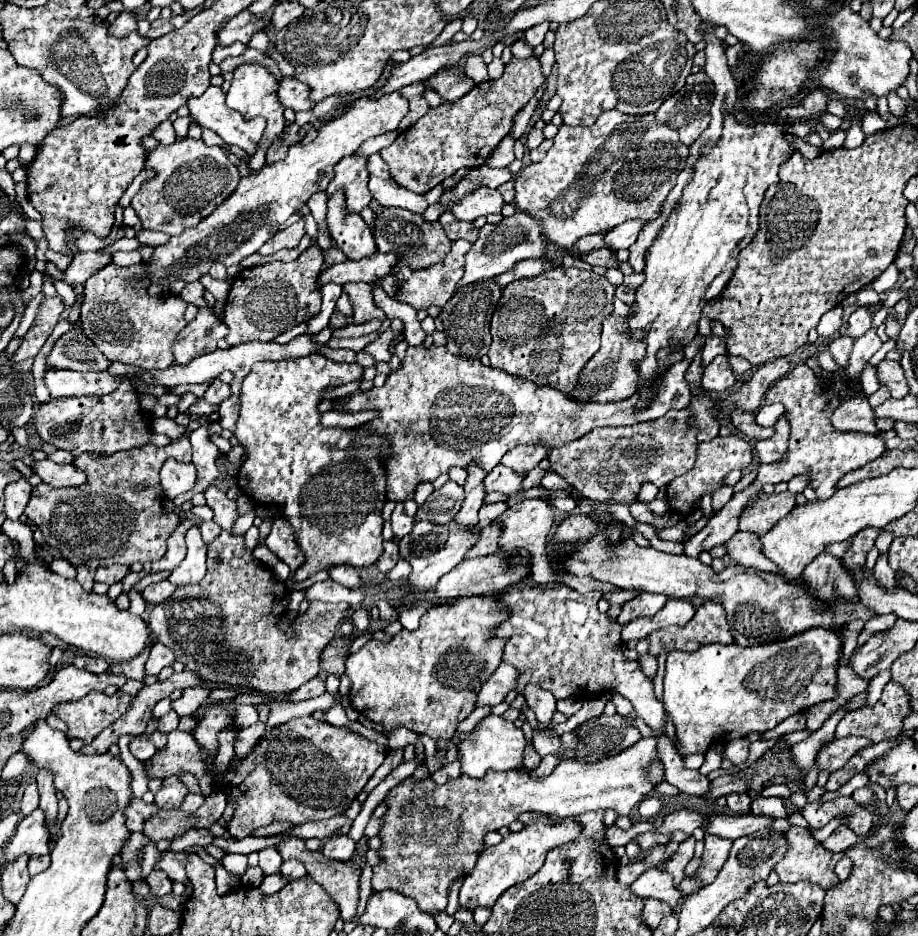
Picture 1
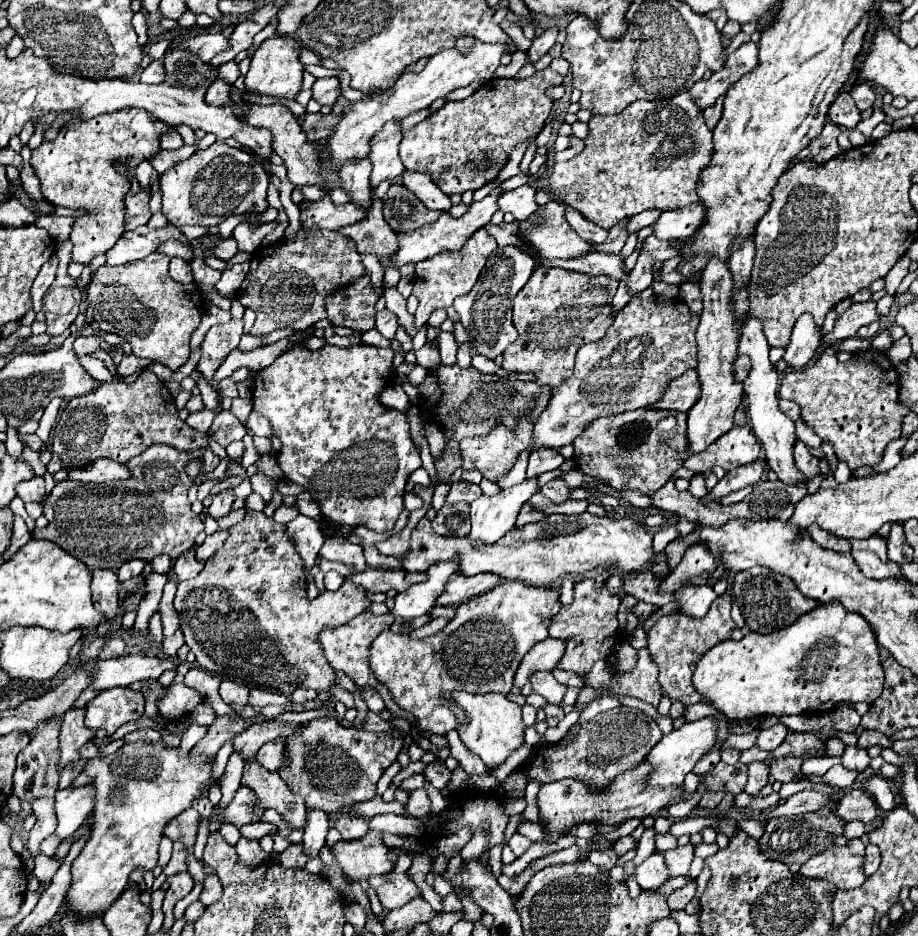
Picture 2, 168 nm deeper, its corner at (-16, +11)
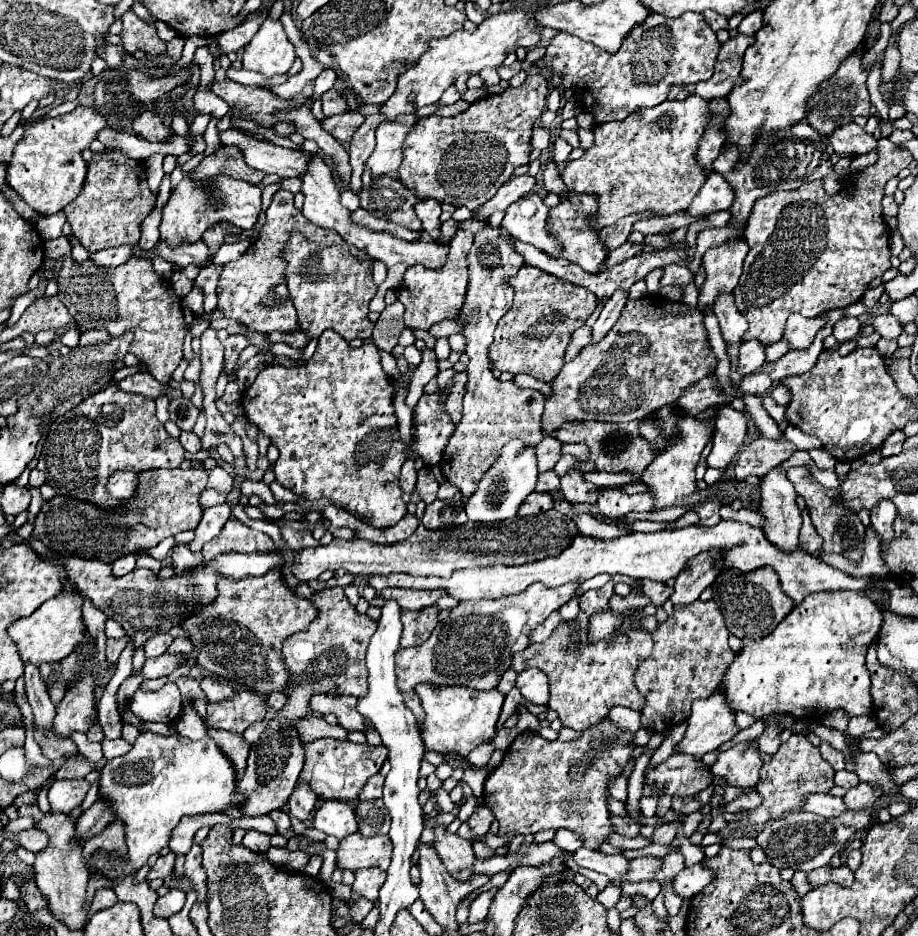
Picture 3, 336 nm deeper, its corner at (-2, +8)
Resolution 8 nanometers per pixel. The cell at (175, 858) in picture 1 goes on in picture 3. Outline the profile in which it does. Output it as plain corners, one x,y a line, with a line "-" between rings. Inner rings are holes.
172,851
168,855
158,857
156,865
148,873
148,881
150,879
166,879
166,877
170,877
172,875
172,867
174,867
174,859
176,859
176,855

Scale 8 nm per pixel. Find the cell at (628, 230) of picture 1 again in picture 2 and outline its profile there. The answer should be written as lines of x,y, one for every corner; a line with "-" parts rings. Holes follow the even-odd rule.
698,202
698,204
688,204
684,208
678,208
678,210
662,212
662,216
652,228
660,240
672,240
672,238
682,240
694,234
704,222
706,222
706,210
704,210
704,204

